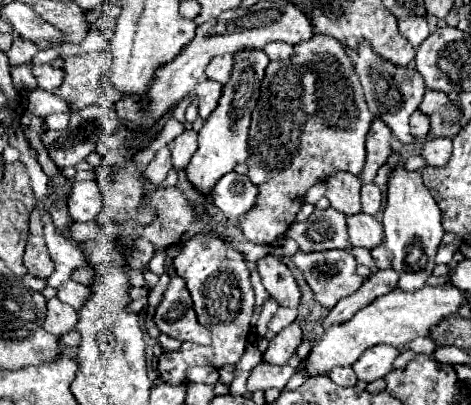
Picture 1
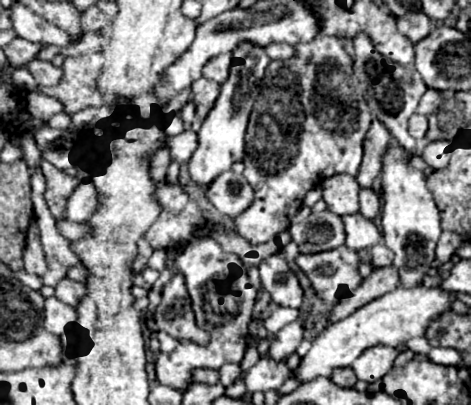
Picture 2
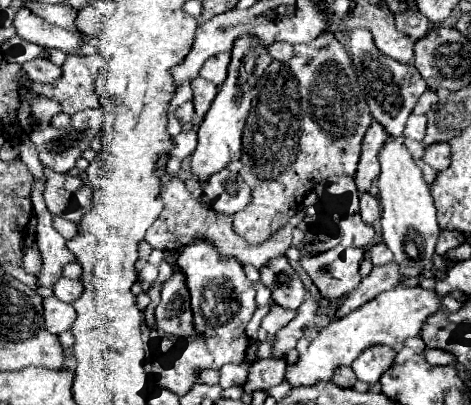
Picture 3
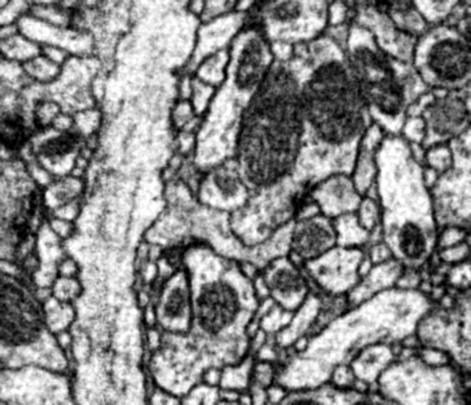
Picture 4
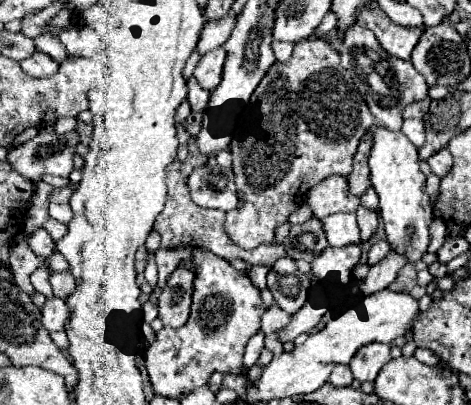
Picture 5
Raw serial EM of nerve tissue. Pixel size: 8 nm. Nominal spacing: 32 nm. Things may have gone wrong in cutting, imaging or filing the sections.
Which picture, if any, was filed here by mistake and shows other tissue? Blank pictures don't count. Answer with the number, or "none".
none

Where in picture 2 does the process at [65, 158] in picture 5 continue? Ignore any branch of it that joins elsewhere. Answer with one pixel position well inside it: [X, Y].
[63, 148]

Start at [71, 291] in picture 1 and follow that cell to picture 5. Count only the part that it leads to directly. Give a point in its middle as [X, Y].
[63, 284]

